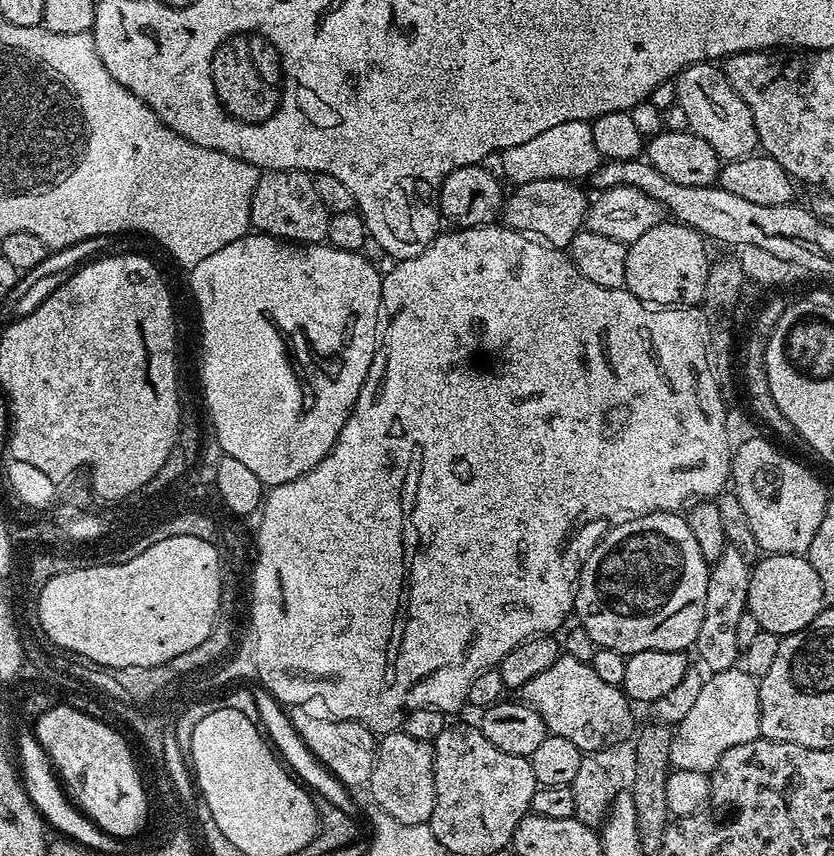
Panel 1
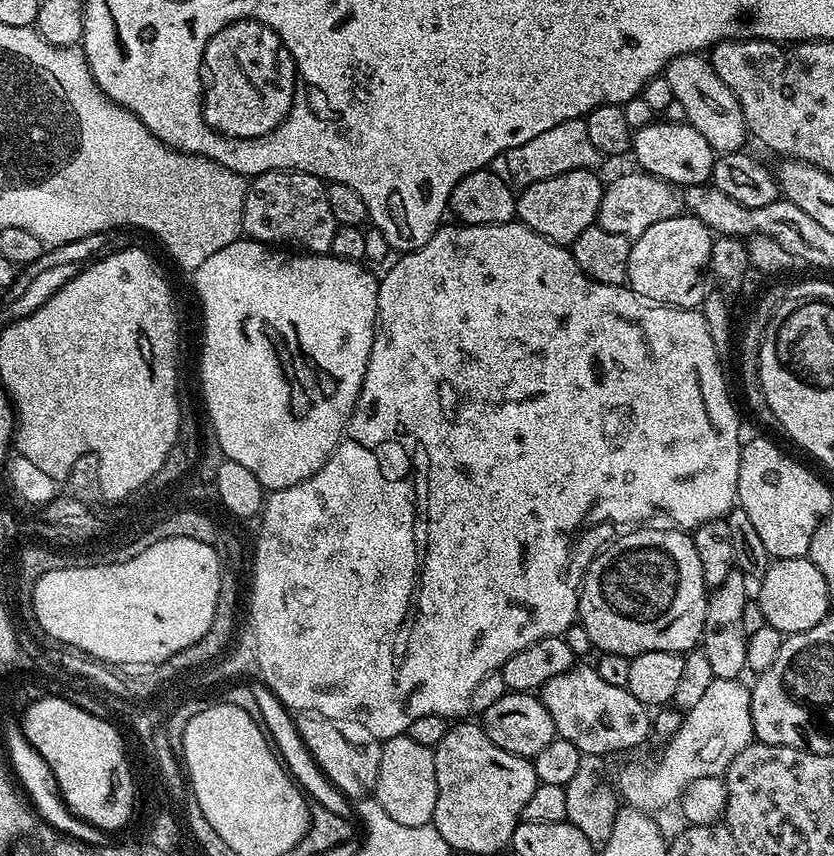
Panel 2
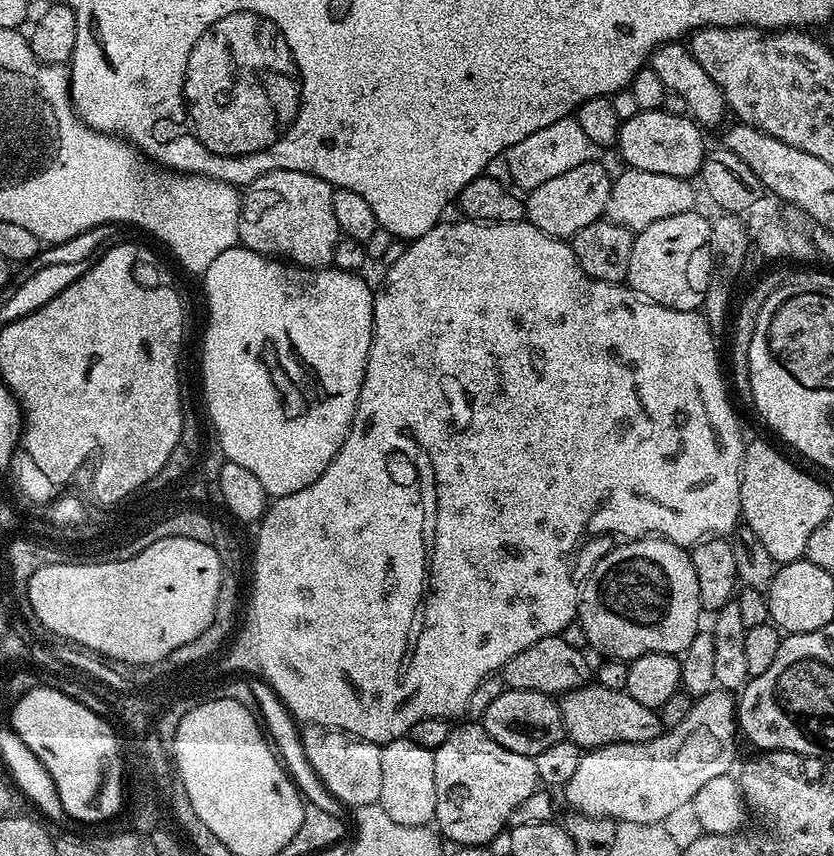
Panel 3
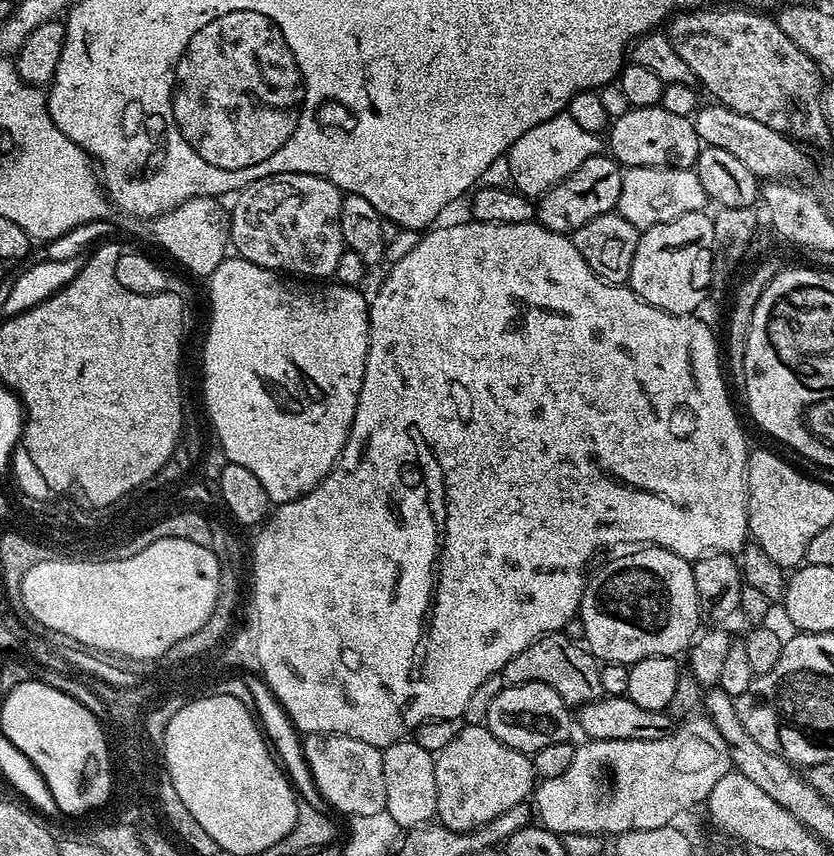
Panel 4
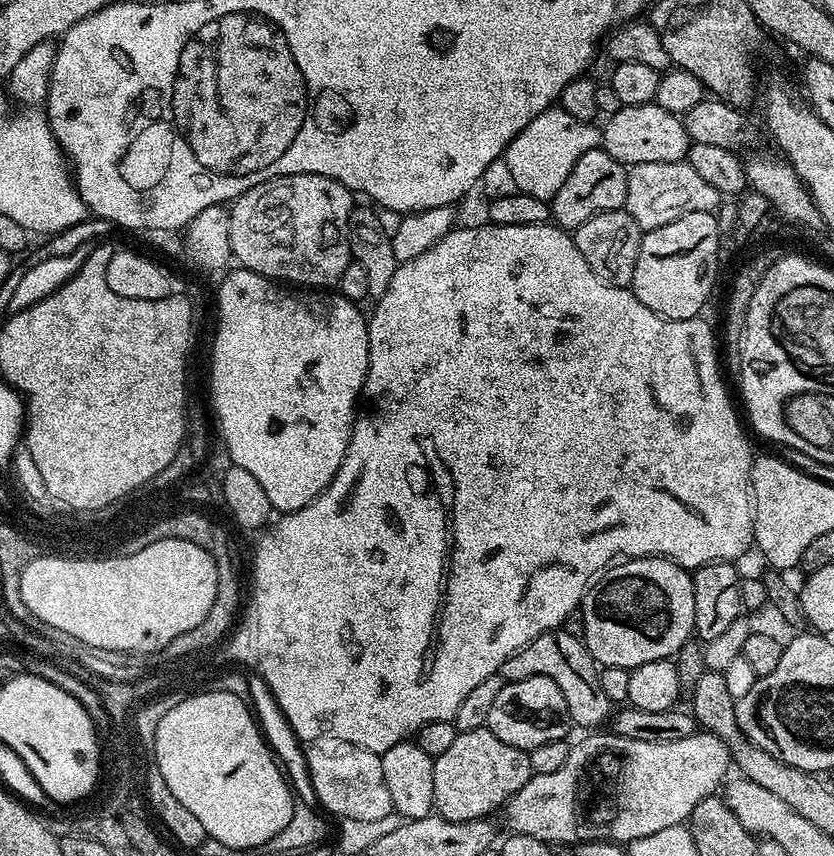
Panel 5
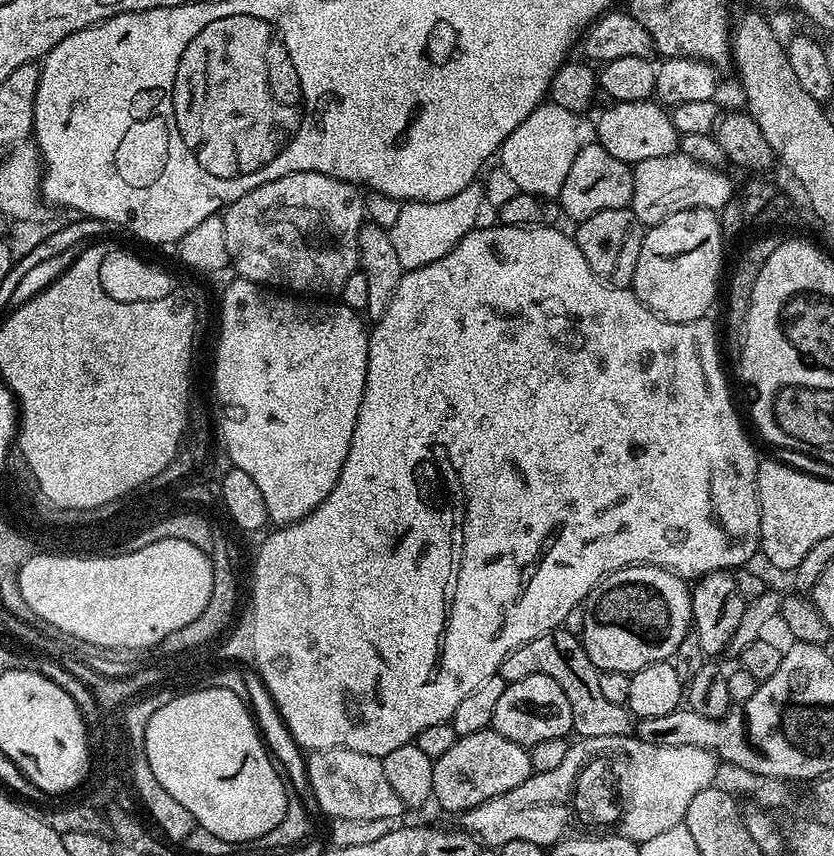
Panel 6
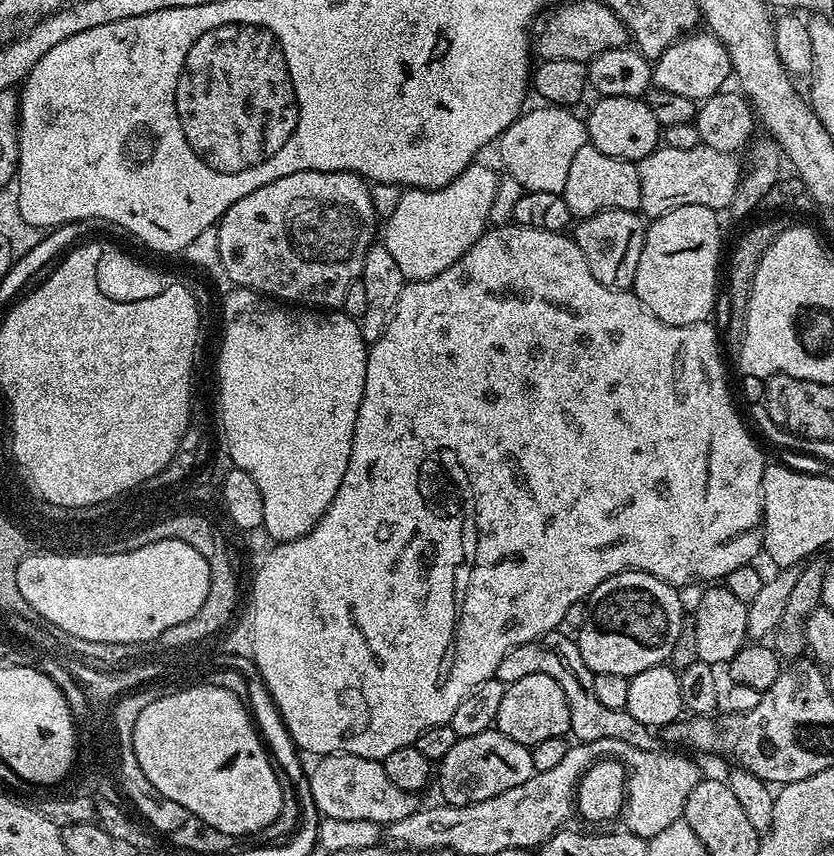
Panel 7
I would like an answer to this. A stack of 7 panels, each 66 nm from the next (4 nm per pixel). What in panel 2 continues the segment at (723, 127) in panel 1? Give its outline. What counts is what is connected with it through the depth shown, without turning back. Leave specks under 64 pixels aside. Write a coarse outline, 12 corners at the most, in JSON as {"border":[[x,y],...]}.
{"border":[[699,52],[664,67],[684,119],[717,154],[750,133],[734,90]]}

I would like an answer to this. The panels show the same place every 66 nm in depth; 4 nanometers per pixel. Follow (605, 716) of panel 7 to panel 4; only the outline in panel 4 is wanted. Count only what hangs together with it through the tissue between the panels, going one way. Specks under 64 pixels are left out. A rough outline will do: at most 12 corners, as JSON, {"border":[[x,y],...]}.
{"border":[[563,631],[514,654],[505,685],[542,682],[570,706],[604,695],[600,664]]}

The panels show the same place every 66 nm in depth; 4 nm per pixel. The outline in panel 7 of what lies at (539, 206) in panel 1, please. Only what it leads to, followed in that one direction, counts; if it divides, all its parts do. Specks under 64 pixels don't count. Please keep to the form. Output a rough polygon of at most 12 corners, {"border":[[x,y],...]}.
{"border":[[584,144],[562,193],[573,217],[637,211],[636,164]]}

